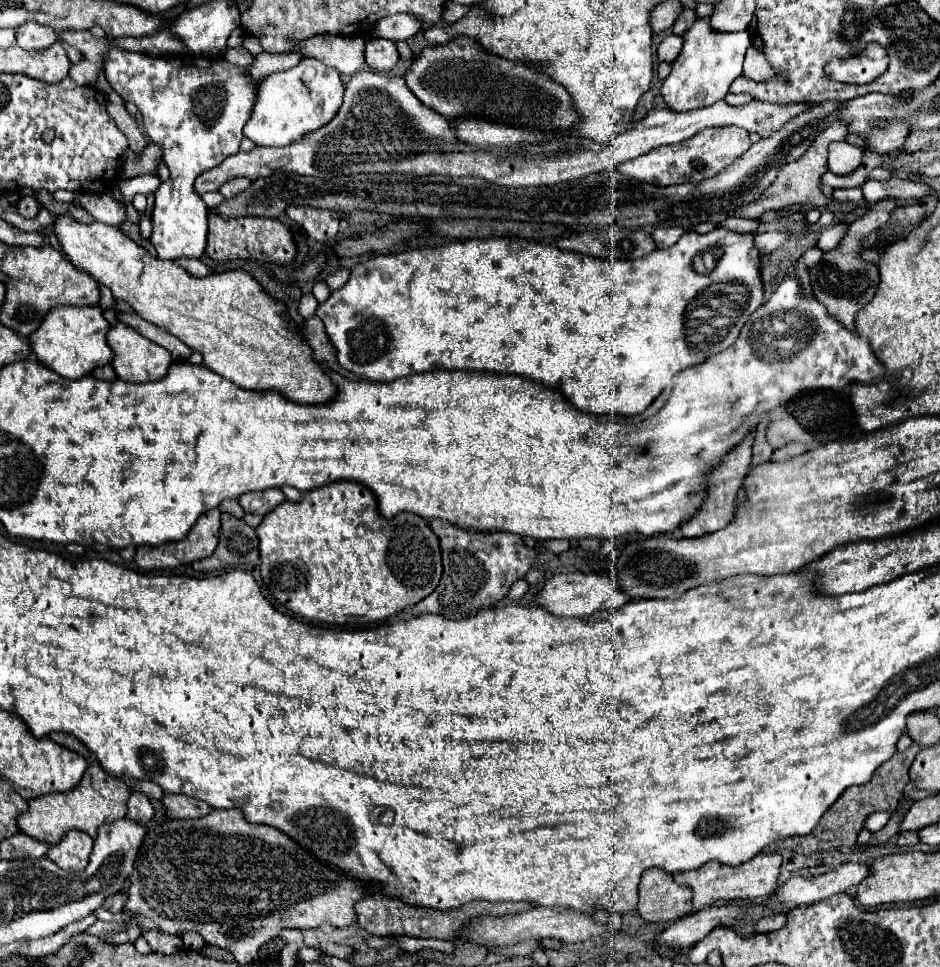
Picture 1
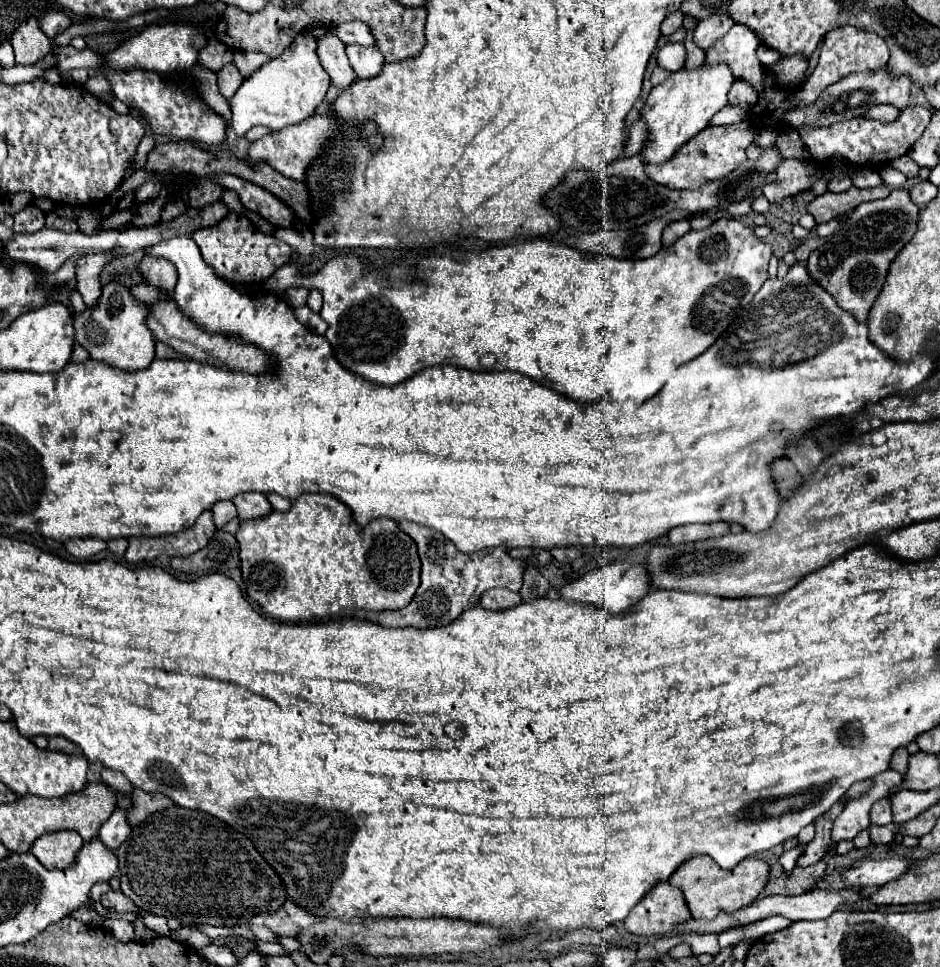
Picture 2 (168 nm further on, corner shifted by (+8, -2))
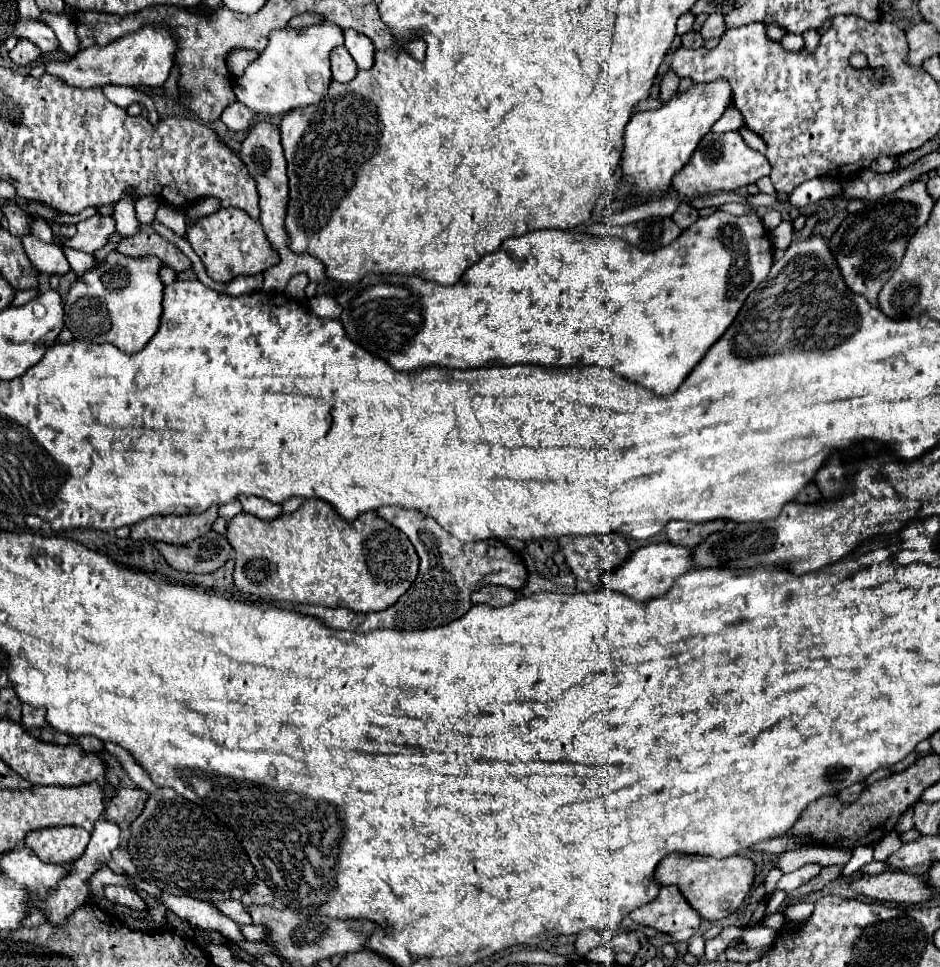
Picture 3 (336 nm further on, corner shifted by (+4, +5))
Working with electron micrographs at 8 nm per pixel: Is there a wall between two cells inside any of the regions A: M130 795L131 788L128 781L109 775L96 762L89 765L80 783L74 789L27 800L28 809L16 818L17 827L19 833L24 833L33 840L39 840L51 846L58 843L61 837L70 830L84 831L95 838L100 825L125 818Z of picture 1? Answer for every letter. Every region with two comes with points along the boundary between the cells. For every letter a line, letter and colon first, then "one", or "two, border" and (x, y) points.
A: one

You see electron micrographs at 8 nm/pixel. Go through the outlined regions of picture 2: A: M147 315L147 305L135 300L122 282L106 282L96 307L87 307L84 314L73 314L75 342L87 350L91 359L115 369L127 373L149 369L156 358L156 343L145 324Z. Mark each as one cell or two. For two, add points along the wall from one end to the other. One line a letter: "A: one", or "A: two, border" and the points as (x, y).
A: one

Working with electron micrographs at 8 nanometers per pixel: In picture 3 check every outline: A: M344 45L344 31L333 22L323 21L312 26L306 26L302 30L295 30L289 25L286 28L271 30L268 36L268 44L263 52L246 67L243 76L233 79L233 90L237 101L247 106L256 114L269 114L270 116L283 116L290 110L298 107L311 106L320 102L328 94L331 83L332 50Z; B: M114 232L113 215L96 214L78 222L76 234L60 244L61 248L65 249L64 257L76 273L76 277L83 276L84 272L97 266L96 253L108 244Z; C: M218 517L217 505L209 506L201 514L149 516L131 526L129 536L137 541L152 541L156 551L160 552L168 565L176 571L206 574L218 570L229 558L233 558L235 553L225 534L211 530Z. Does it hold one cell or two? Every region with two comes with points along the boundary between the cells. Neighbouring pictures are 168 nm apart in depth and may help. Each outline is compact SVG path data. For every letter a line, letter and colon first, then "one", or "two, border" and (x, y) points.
A: one
B: two, border (65, 249), (80, 249), (95, 255)
C: two, border (210, 528), (205, 533), (185, 543), (152, 542)

